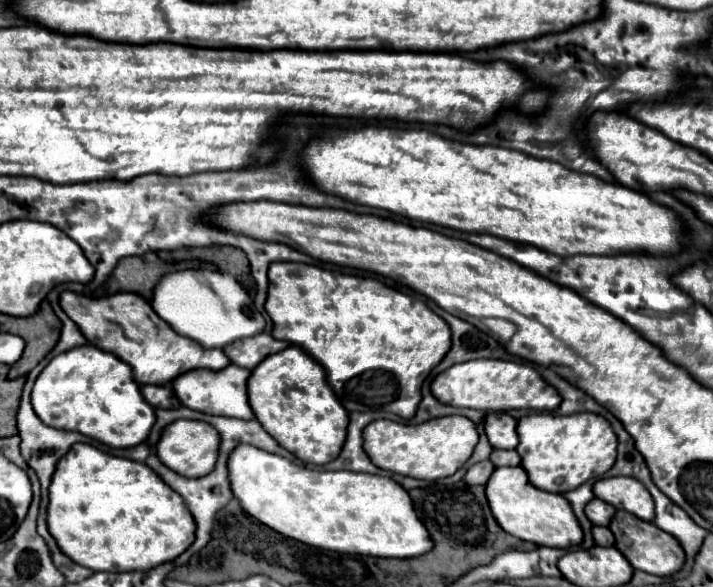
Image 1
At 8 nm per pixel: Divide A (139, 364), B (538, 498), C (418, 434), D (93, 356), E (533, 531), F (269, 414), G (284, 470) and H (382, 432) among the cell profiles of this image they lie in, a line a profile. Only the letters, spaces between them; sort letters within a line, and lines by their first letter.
A
B E
C H
D
F
G

